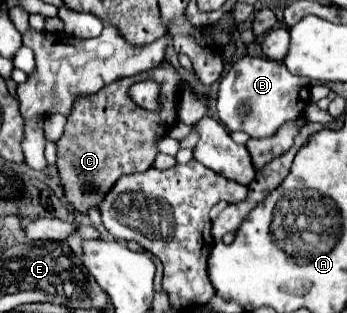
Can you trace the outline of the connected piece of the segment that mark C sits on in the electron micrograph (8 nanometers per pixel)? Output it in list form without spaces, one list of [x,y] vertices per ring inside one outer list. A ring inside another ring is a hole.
[[[162,61],[160,67],[118,79],[116,83],[102,87],[96,95],[88,95],[88,99],[76,99],[64,133],[56,141],[56,169],[64,195],[76,211],[86,215],[88,209],[98,209],[98,203],[104,201],[106,191],[114,187],[120,175],[138,173],[152,167],[158,154],[156,143],[166,137],[178,119],[178,103],[182,93],[180,81],[178,69],[168,61]],[[149,79],[160,83],[160,111],[144,111],[142,107],[136,107],[128,95],[128,87],[132,83]]]

